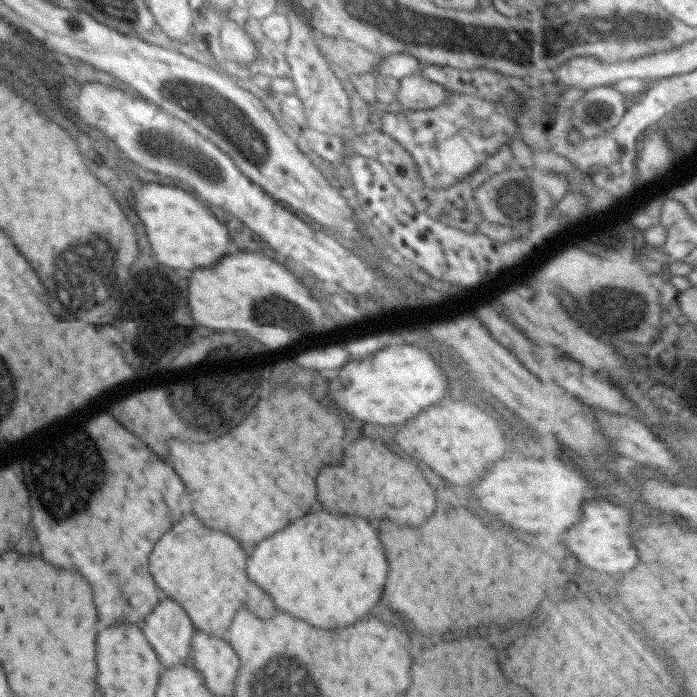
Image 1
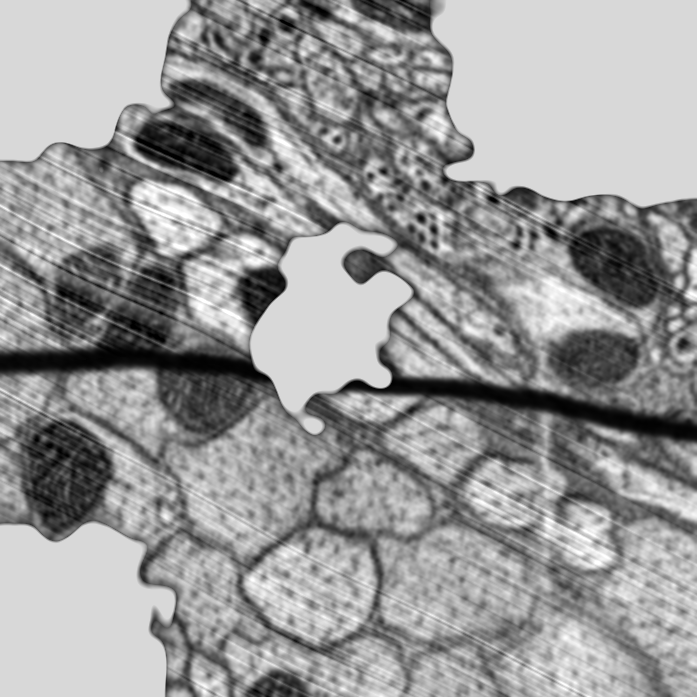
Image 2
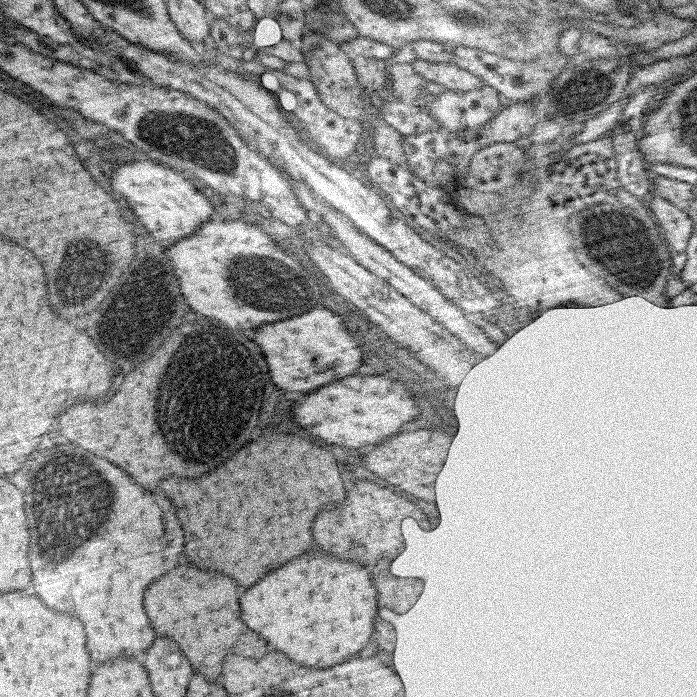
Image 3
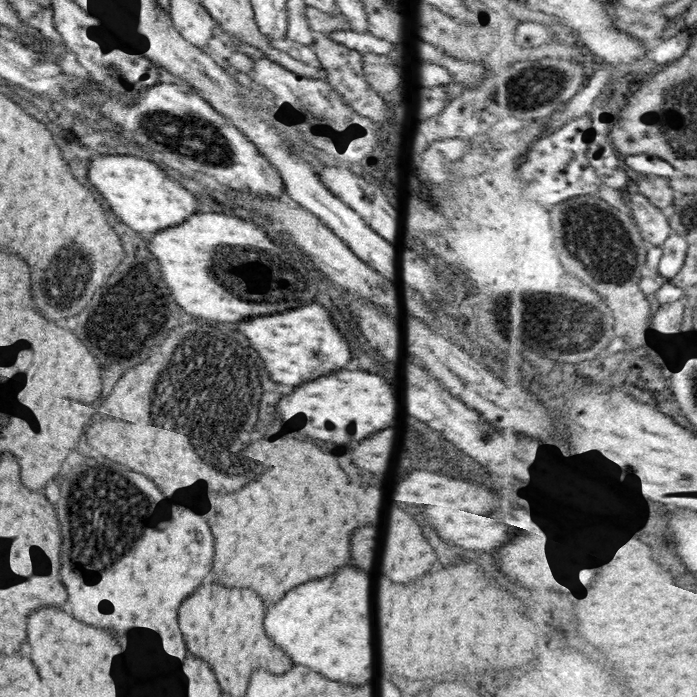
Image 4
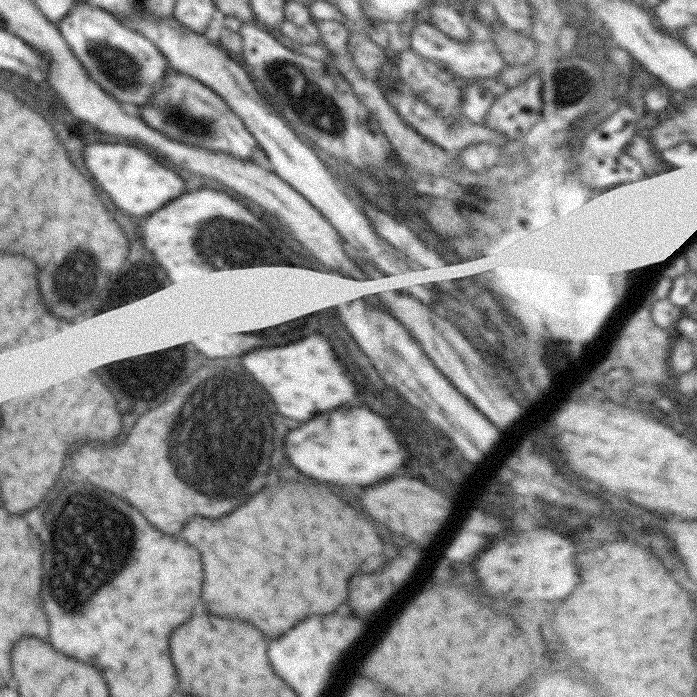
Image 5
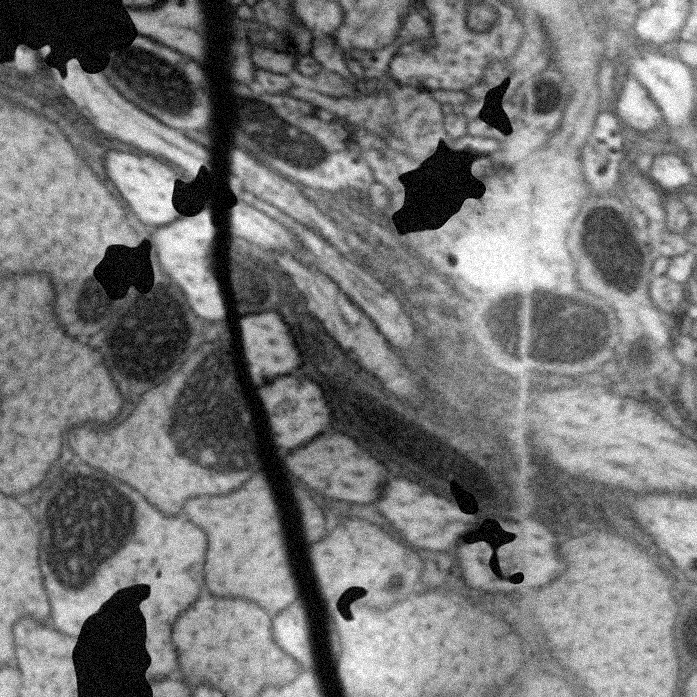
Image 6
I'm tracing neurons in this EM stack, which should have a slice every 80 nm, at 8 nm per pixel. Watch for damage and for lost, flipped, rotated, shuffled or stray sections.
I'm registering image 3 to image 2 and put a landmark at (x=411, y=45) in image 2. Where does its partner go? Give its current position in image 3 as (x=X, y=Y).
(x=412, y=38)

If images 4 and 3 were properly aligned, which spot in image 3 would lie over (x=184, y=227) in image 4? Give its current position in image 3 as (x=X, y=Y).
(x=188, y=232)

